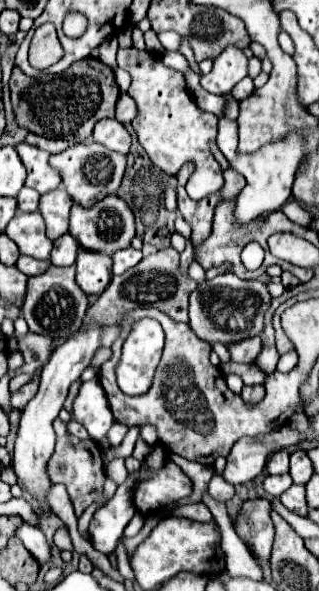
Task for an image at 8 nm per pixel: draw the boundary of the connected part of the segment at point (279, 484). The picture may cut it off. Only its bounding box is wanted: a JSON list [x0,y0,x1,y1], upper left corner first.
[263,473,293,497]

